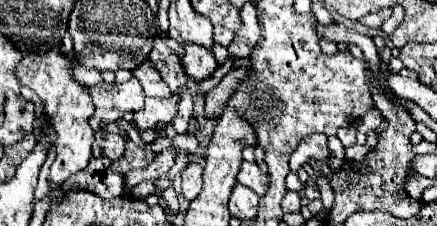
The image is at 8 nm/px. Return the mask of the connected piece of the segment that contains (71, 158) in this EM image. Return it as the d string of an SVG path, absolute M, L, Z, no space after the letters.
M54 49L46 53L30 53L16 67L18 81L34 89L34 93L42 99L44 111L50 117L50 123L56 127L56 133L58 133L56 161L52 163L52 169L50 169L52 183L62 183L68 177L76 175L80 169L88 165L92 157L94 129L88 125L88 121L94 115L94 103L92 103L88 87L84 87L72 77L72 67L74 67L74 59Z

